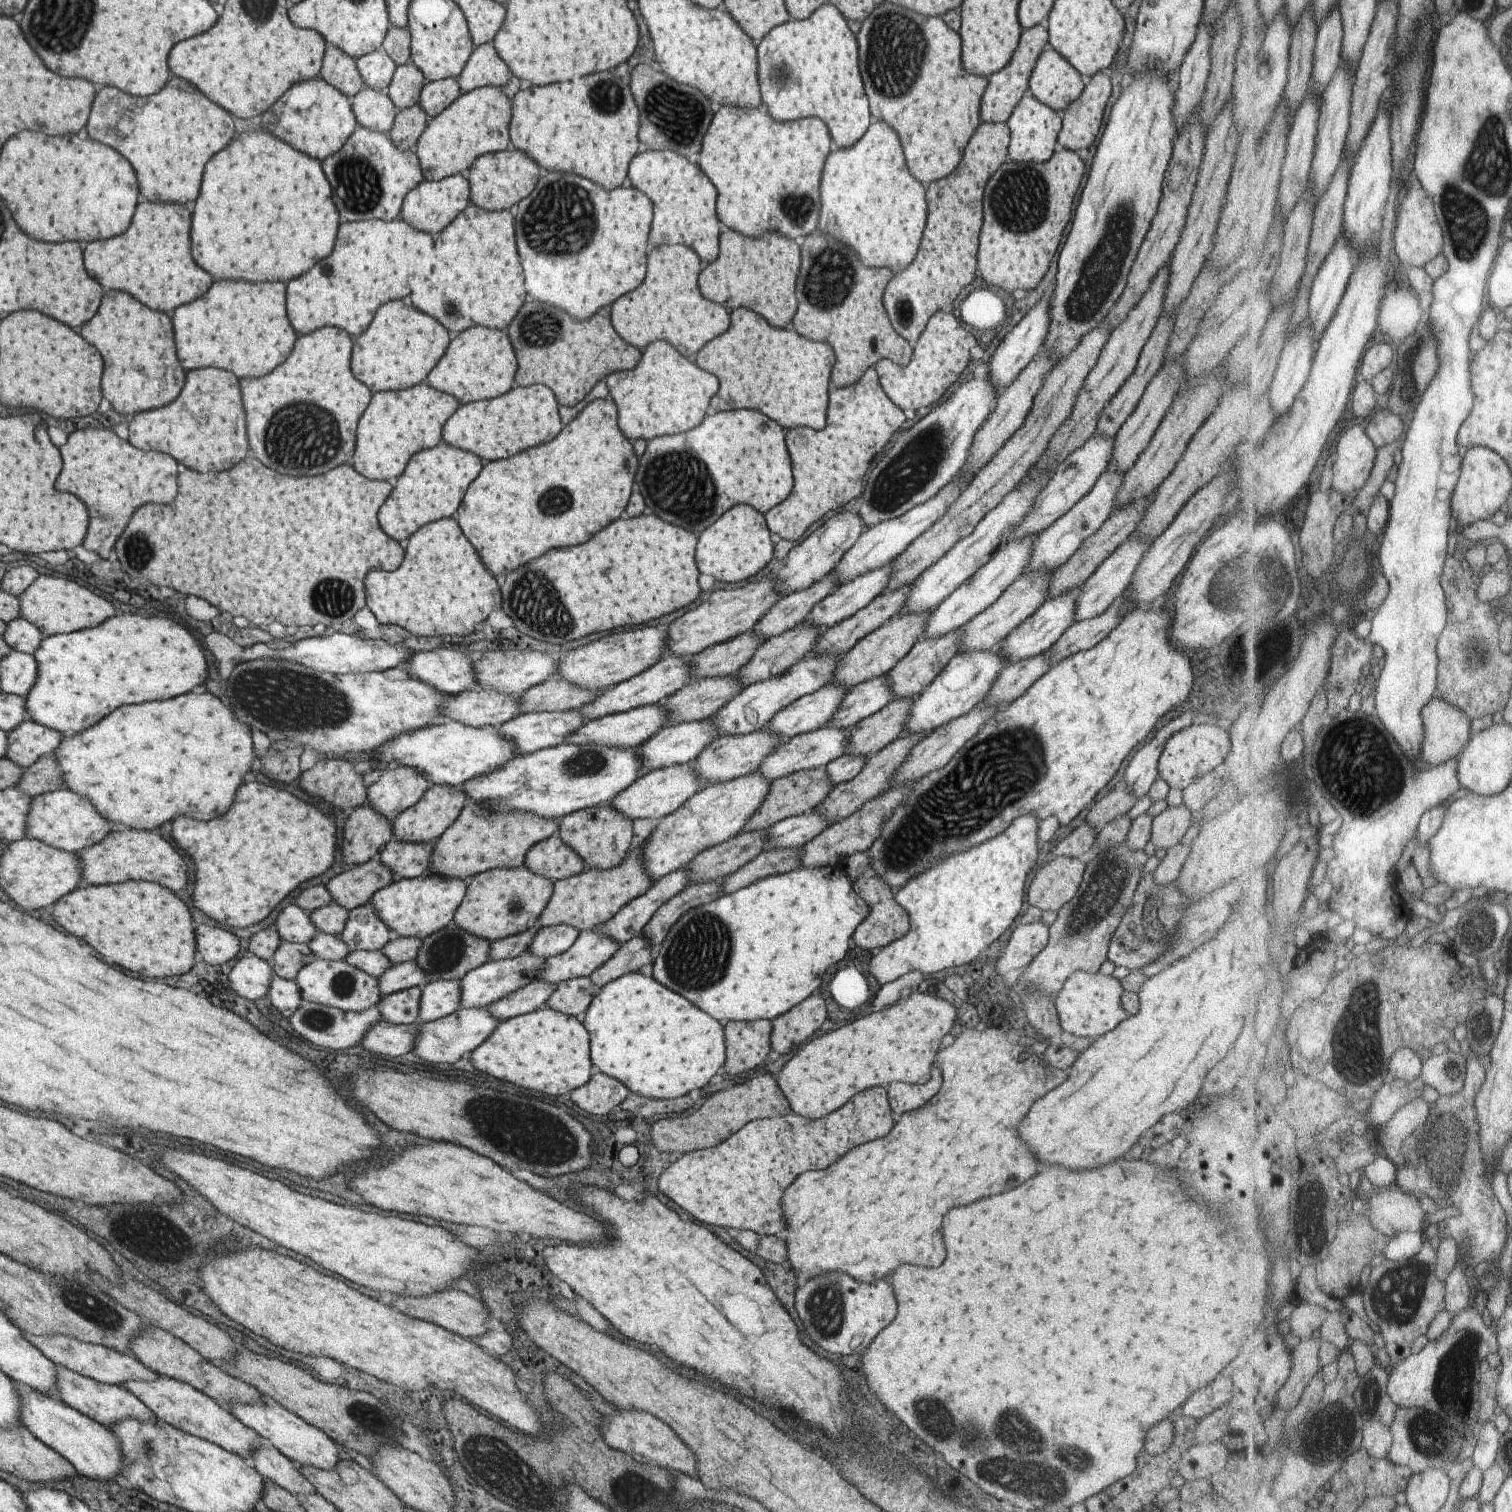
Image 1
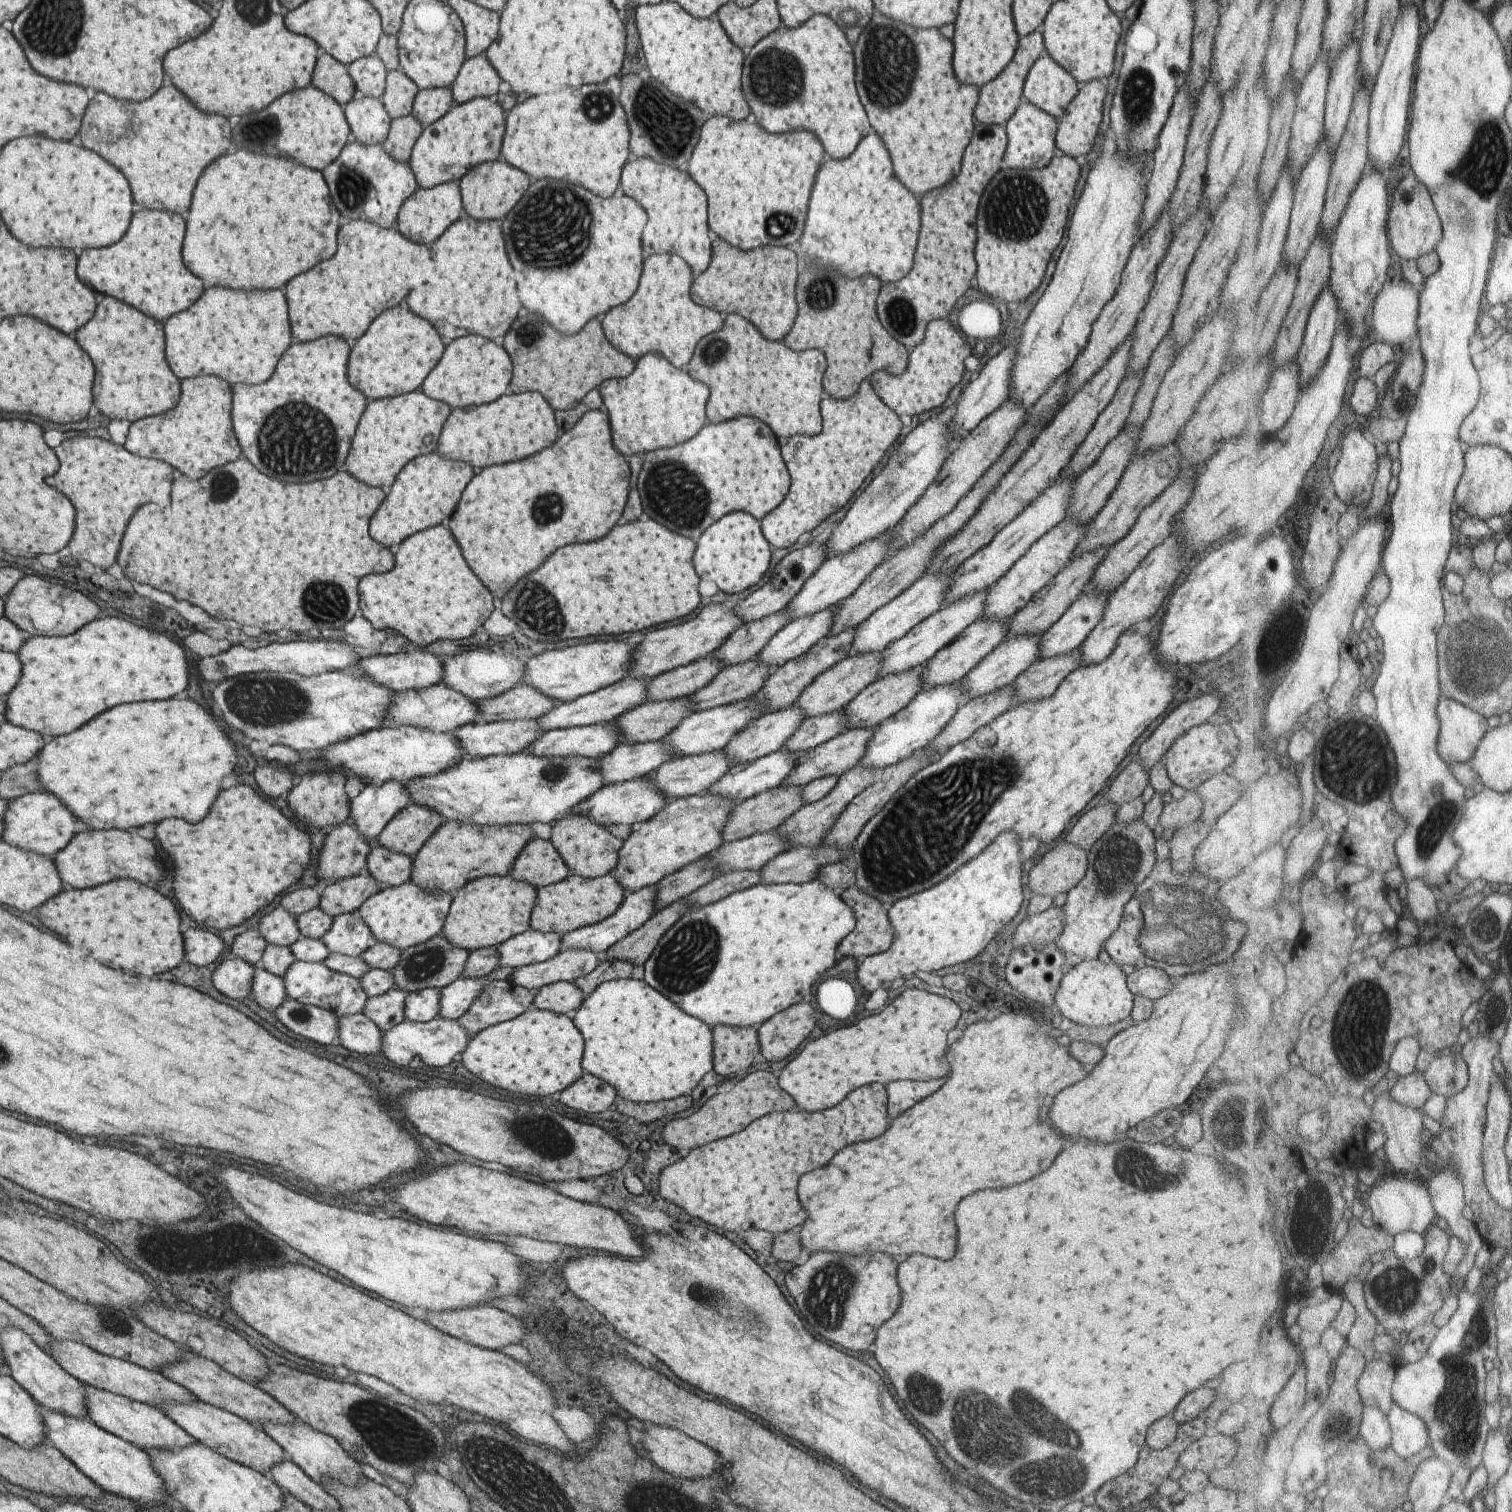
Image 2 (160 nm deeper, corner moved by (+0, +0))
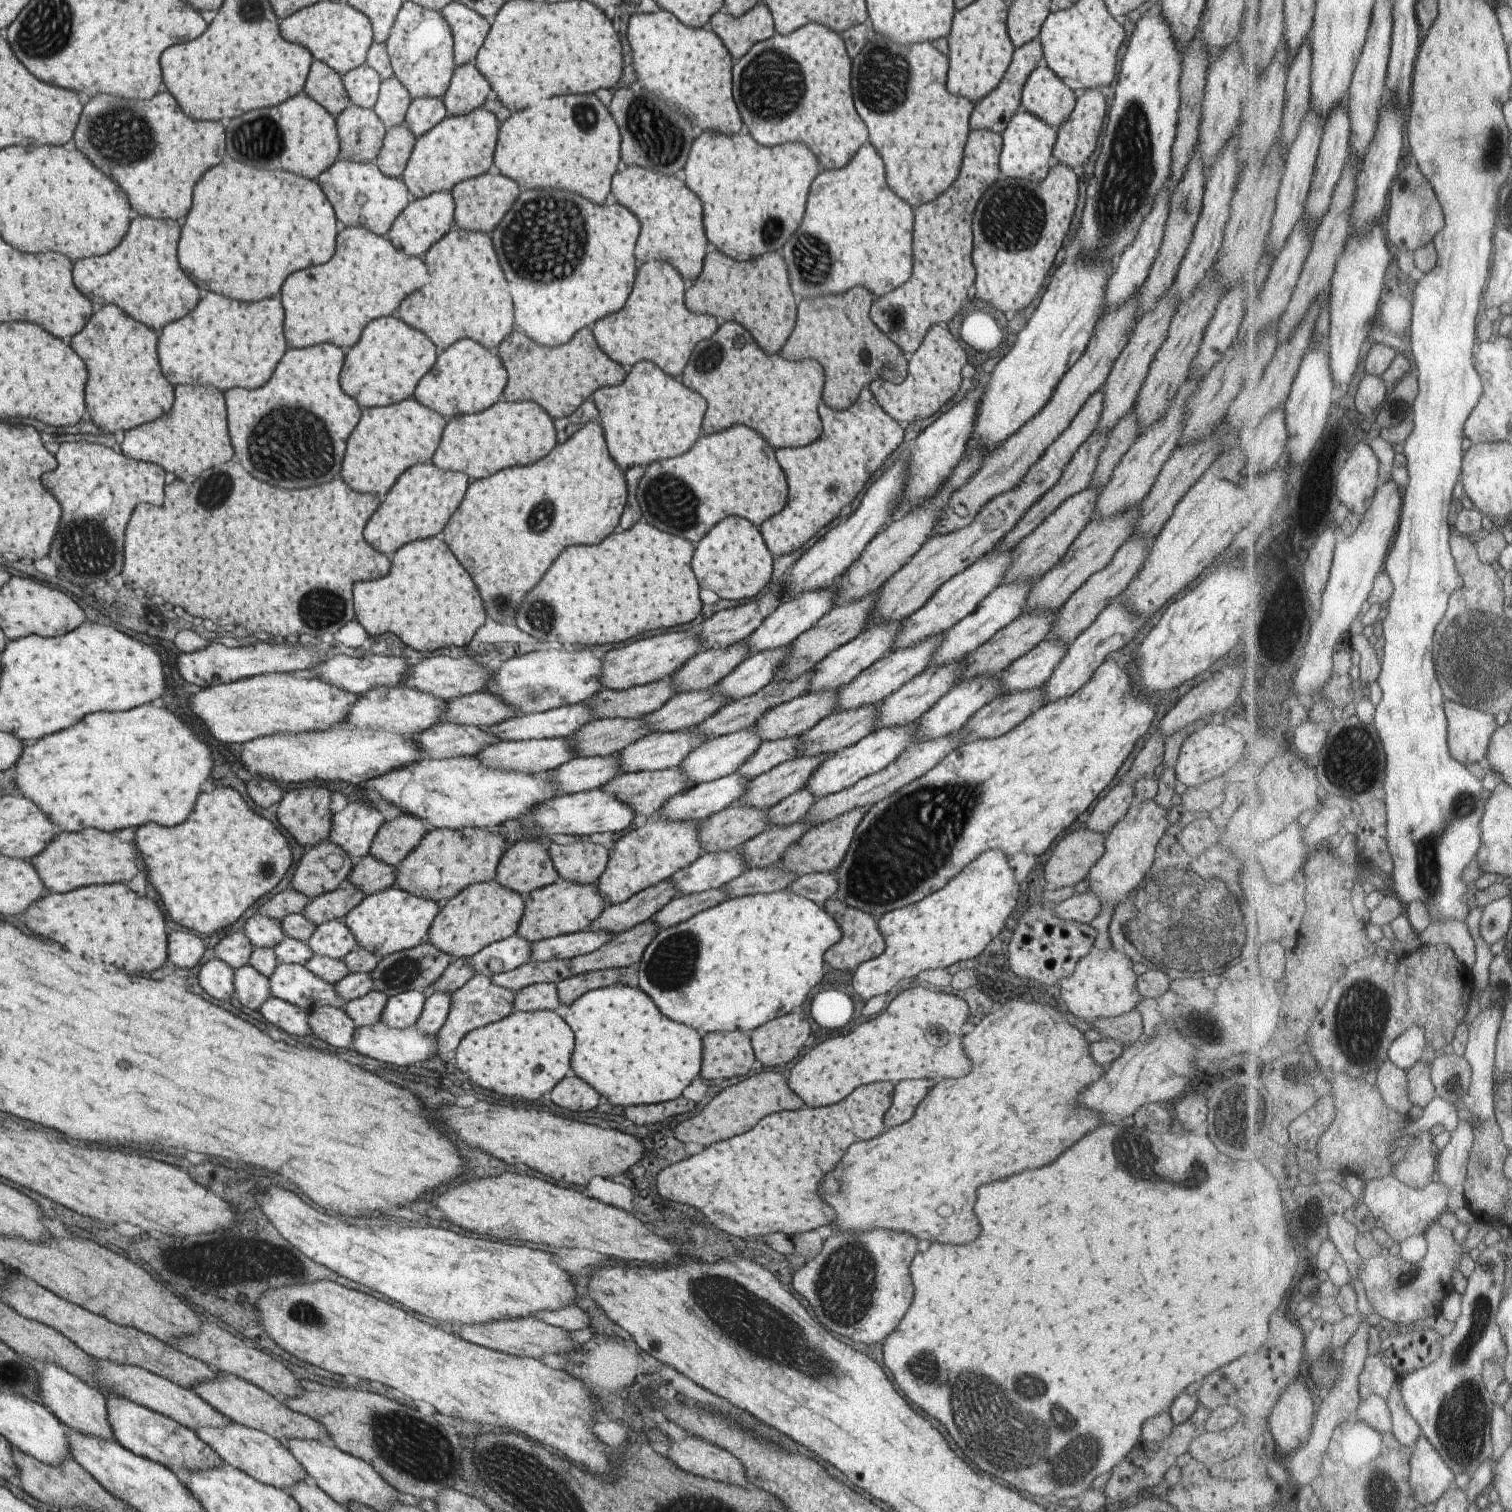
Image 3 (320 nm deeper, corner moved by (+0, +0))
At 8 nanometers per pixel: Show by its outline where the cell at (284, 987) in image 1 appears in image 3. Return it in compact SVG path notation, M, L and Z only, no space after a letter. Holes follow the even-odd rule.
M248 964L234 970L233 987L233 997L249 1010L258 1010L258 1006L270 996L267 977Z

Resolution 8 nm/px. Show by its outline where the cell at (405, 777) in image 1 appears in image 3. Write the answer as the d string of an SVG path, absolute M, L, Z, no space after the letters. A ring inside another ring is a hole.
M352 796L343 810L331 817L328 840L356 861L369 854L371 841L382 824L381 814L369 801Z

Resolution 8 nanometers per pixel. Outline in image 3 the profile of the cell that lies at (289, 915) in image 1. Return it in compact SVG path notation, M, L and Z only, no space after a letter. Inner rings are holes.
M259 914L249 916L245 920L242 933L253 947L261 948L272 948L285 937L280 927L280 921Z

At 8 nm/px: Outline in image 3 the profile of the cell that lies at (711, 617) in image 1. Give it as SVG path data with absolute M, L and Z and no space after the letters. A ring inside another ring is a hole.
M691 631L657 634L649 636L649 638L643 638L643 640L631 642L631 644L625 644L623 648L609 650L599 659L600 673L597 676L598 684L601 689L618 691L657 682L675 672L699 648L700 641L698 636L695 637Z

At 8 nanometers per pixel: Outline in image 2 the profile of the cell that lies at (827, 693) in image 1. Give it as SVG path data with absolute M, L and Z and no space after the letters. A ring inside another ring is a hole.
M794 704L745 723L723 746L722 754L733 764L748 763L777 751L804 719Z

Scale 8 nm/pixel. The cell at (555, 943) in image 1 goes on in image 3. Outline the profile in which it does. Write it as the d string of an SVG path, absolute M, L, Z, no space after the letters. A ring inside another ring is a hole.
M515 934L487 945L465 960L474 973L492 977L529 962L532 944Z

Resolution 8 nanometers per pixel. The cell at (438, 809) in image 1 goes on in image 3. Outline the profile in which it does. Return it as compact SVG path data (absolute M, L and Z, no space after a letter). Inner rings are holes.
M404 813L404 816L382 824L371 841L369 854L395 868L419 844L425 833L423 821Z

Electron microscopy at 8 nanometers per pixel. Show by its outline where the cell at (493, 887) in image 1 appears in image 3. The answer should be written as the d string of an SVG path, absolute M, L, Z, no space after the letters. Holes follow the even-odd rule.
M494 880L488 883L473 883L440 905L438 913L428 926L425 941L437 950L450 954L454 959L466 959L487 945L515 935L523 909L522 896L499 886Z

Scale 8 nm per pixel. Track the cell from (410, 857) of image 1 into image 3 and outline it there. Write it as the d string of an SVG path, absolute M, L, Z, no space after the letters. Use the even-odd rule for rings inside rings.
M364 854L353 862L346 882L356 886L366 897L393 885L394 870L394 867L373 858L370 854Z

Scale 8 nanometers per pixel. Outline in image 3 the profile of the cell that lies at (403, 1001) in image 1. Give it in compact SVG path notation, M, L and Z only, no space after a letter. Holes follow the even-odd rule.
M369 991L367 994L356 999L347 1001L342 1009L346 1015L354 1022L354 1026L371 1026L380 1022L380 1014L383 1010L383 1005L388 999L382 992Z

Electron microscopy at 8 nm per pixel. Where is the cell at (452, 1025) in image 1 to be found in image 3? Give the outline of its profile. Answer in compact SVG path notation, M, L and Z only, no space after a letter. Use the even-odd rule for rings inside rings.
M381 1022L371 1026L361 1025L354 1028L351 1045L354 1052L375 1058L375 1060L385 1062L385 1064L393 1064L393 1066L413 1065L415 1062L421 1062L421 1060L437 1054L435 1037L421 1033L413 1025L404 1029L389 1028Z

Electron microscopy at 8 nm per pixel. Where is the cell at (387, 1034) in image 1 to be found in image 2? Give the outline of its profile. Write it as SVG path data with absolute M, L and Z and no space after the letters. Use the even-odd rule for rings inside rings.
M363 1013L343 1015L337 1020L337 1040L343 1048L357 1054L380 1054L382 1031Z

